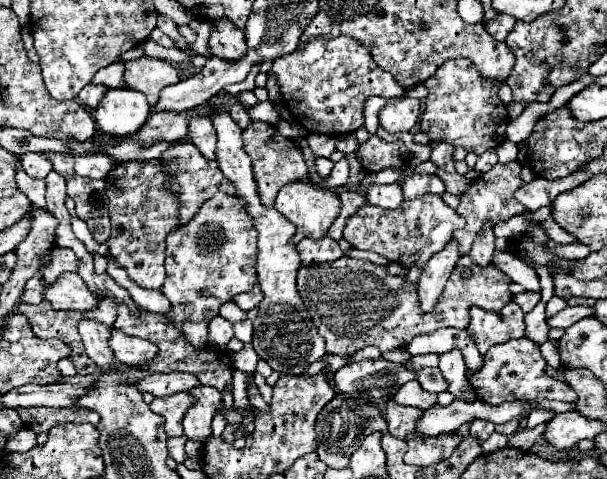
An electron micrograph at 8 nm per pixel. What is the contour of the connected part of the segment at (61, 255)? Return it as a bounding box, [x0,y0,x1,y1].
[43,247,79,285]

